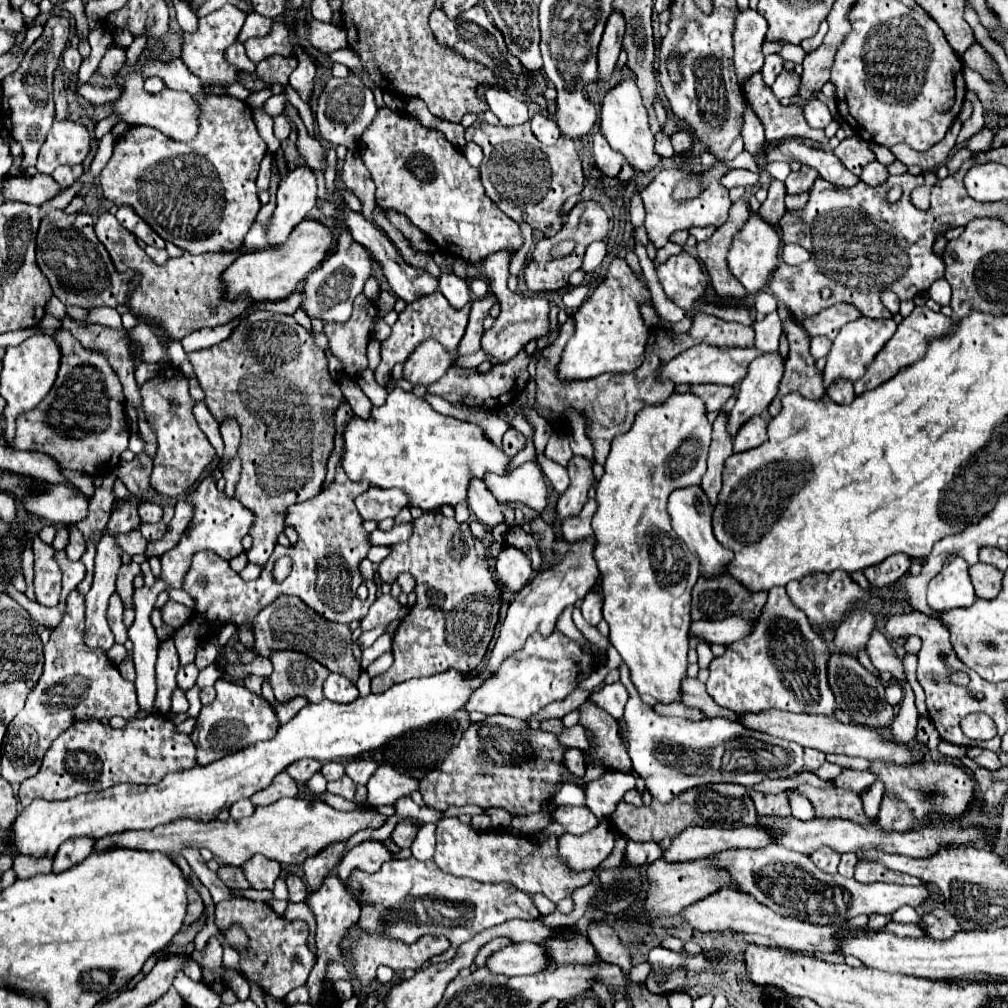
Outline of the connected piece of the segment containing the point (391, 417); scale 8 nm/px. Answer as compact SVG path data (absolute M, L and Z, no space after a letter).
M396 387L386 397L384 405L372 407L368 419L354 415L344 425L344 447L346 451L340 465L352 481L364 479L380 489L398 487L408 495L410 505L420 507L422 511L438 511L442 505L456 505L464 501L472 477L484 479L486 471L502 475L506 471L506 465L510 463L510 459L484 437L480 427L434 411L428 401L414 397L402 387Z

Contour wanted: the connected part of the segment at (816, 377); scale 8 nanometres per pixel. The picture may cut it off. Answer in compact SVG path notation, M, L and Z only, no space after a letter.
M782 301L778 303L778 315L782 319L782 327L784 333L788 337L790 343L790 351L788 351L788 359L786 359L786 371L780 383L780 395L776 395L772 399L772 403L768 405L768 413L774 417L780 411L780 399L784 393L792 393L798 391L802 397L806 399L818 399L822 397L822 373L816 371L814 367L814 359L810 355L810 337L804 333L804 329L800 329L792 319L790 311L786 309L786 305L782 305Z

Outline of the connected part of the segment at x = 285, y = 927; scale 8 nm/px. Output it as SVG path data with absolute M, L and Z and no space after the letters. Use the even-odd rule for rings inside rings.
M232 899L216 905L216 925L218 929L226 929L232 923L240 923L250 937L250 959L240 963L242 971L254 979L266 993L272 997L284 999L292 989L306 985L306 979L314 967L316 955L308 949L310 929L306 921L284 921L278 913L270 911L260 901L248 899Z

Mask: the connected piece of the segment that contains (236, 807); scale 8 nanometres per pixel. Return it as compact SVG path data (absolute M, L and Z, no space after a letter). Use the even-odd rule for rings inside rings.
M240 799L240 801L236 801L228 811L230 811L230 815L232 815L234 819L242 819L242 817L248 817L248 815L254 811L254 805L250 803L250 799Z

